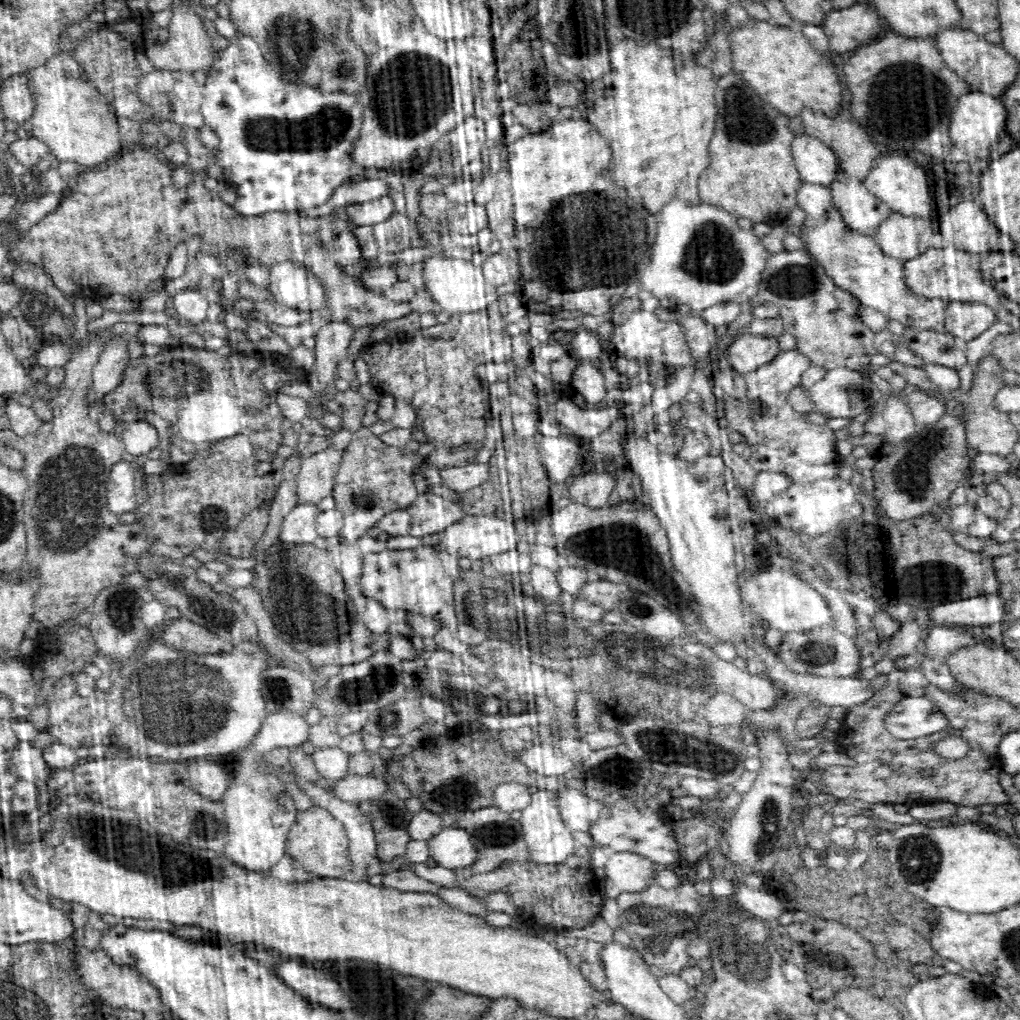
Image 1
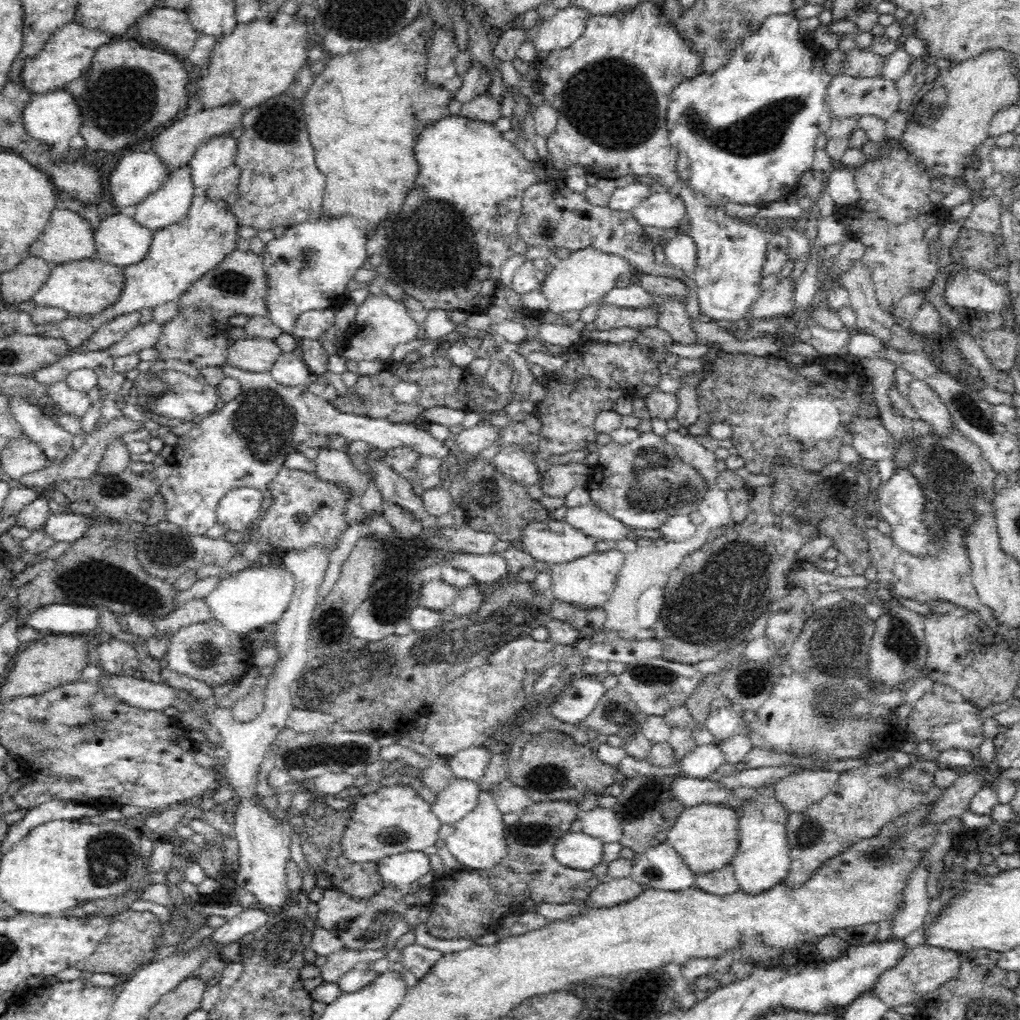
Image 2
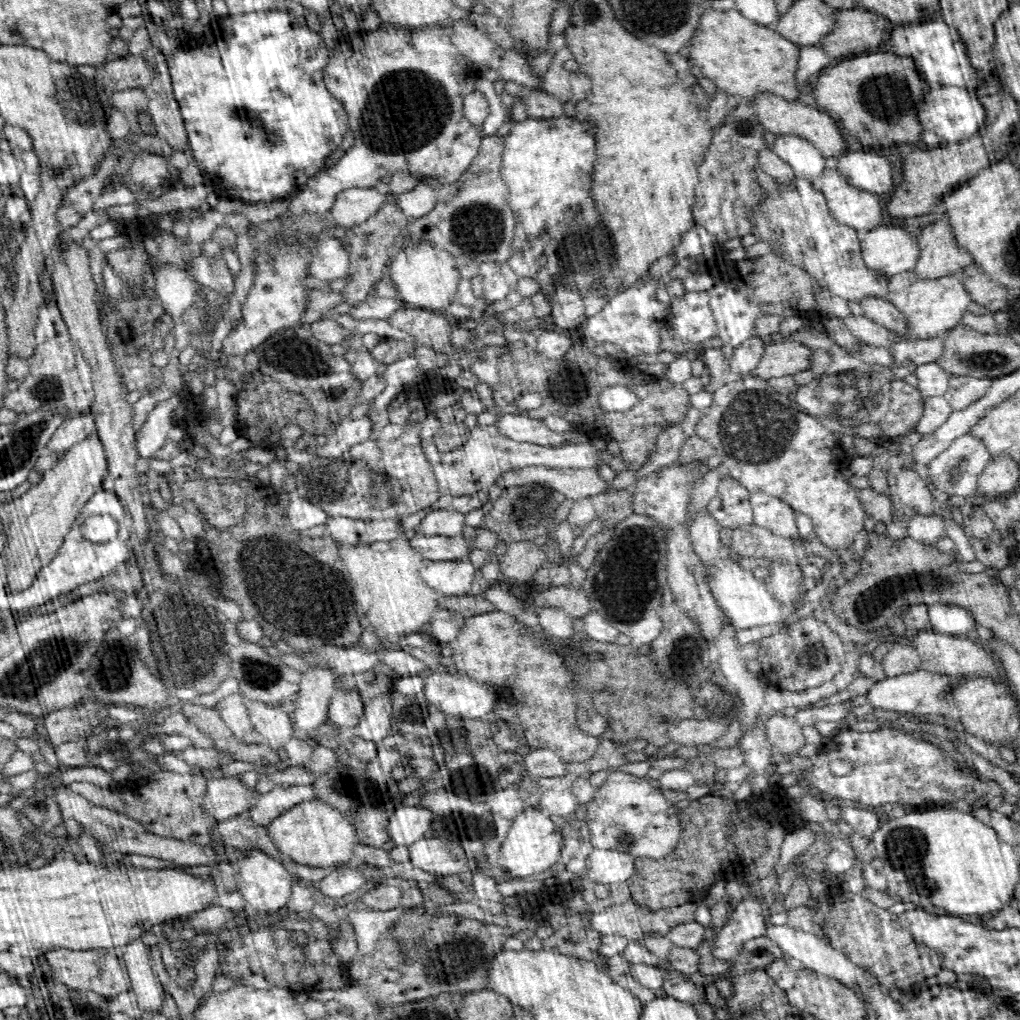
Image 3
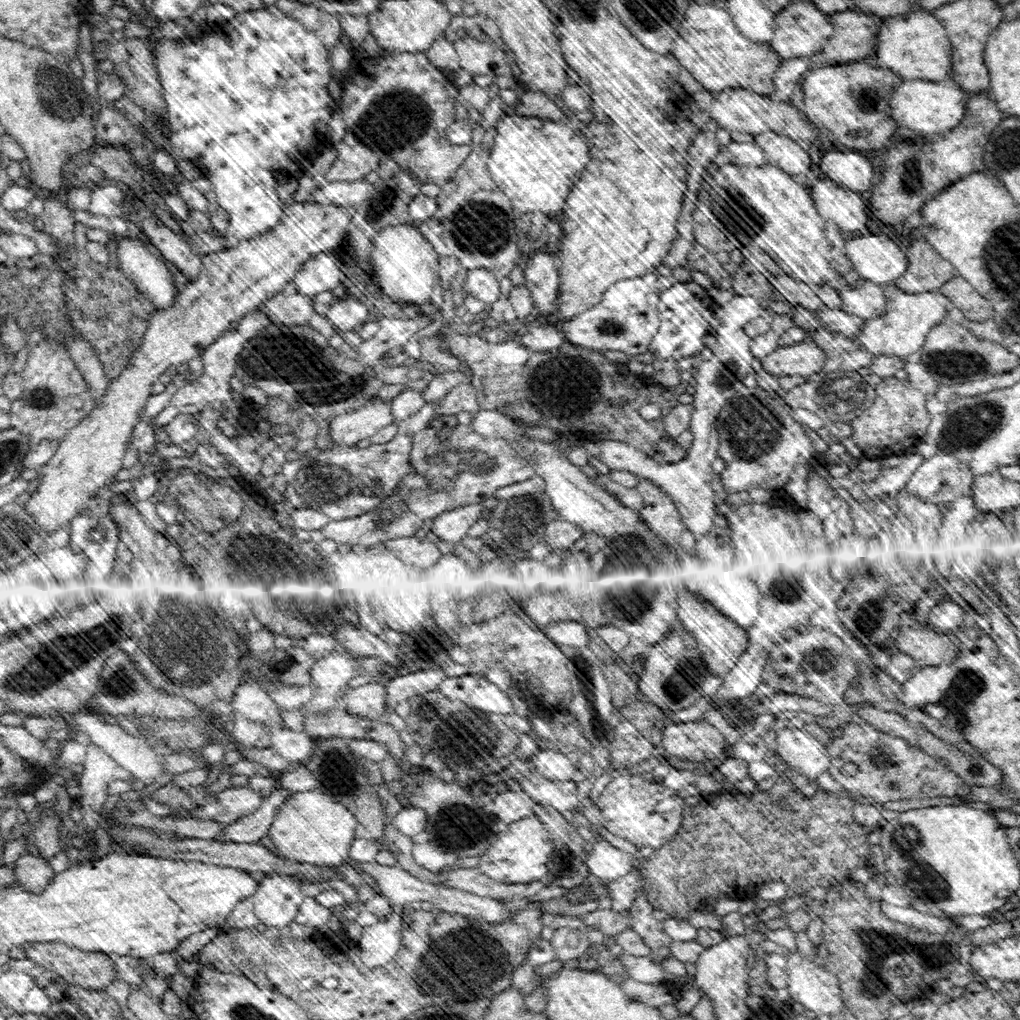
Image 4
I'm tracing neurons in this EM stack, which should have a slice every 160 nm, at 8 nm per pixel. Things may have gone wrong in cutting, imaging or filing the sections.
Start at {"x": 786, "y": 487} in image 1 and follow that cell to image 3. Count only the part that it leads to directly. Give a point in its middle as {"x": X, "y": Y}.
{"x": 768, "y": 511}

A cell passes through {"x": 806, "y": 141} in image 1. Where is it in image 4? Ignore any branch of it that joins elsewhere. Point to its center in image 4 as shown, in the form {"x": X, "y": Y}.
{"x": 791, "y": 157}

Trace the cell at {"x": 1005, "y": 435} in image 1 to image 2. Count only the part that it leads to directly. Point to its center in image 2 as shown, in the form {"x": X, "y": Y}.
{"x": 21, "y": 457}

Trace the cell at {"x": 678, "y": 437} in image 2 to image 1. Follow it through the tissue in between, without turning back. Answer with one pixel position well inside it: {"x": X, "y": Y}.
{"x": 317, "y": 478}

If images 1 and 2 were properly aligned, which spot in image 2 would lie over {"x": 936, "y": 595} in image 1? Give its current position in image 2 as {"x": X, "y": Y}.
{"x": 83, "y": 595}

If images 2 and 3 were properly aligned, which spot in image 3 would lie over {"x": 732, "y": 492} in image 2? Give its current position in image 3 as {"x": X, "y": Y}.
{"x": 287, "y": 492}

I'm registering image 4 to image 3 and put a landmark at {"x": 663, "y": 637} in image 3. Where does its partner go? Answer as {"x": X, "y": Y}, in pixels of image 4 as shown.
{"x": 669, "y": 637}

